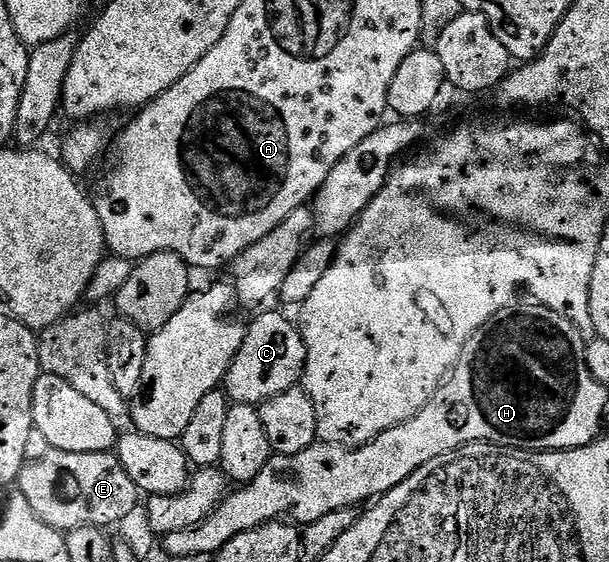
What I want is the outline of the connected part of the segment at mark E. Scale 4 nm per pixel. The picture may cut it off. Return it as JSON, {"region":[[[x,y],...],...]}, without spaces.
{"region":[[[51,450],[44,458],[27,463],[16,486],[28,498],[36,518],[63,534],[84,526],[105,529],[106,524],[132,515],[140,499],[136,482],[128,478],[128,470],[113,451],[72,454]]]}

